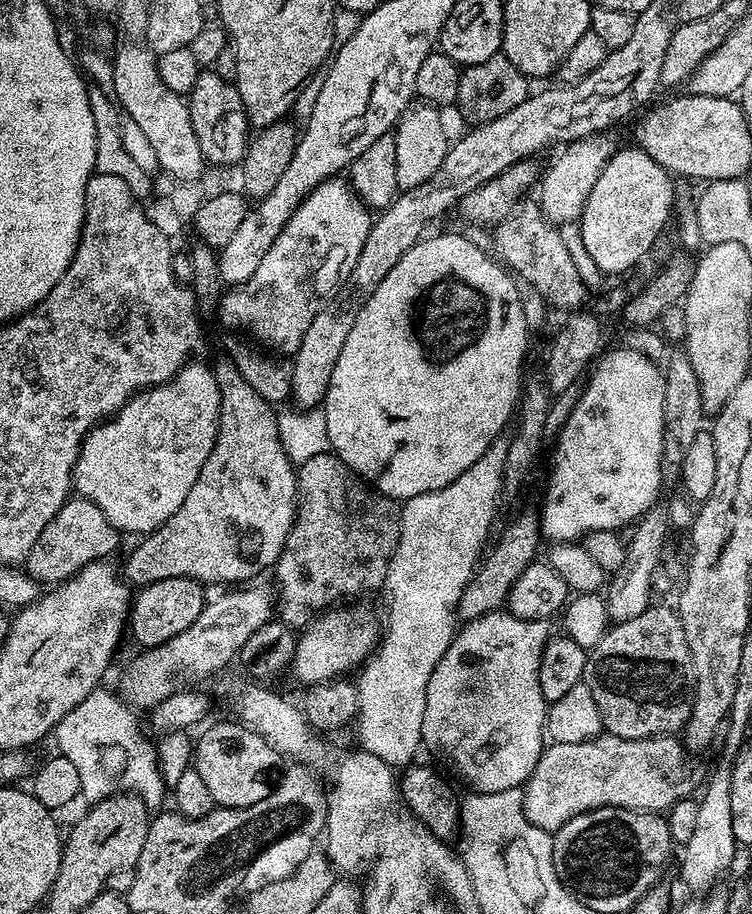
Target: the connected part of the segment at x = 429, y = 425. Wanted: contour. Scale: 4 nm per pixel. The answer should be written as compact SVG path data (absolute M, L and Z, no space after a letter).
M432 236L429 240L421 239L413 248L406 250L398 266L394 266L394 270L390 270L390 274L382 278L368 301L361 306L354 322L354 330L350 330L350 338L346 338L342 354L338 354L334 374L330 374L330 386L322 401L322 411L326 418L331 451L383 496L403 502L418 494L442 490L450 482L454 482L458 474L470 470L470 466L474 466L474 462L478 462L478 458L486 454L493 440L503 433L500 431L510 412L515 411L520 396L520 371L524 368L524 355L528 352L530 316L524 312L517 285L509 269L503 263L495 264L474 241L467 240L464 236Z

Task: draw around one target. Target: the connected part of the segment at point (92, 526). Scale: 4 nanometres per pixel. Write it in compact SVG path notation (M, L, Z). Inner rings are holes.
M69 498L38 534L38 540L34 542L26 561L26 571L37 585L63 584L85 564L111 557L111 552L116 548L116 536L118 530L93 500Z

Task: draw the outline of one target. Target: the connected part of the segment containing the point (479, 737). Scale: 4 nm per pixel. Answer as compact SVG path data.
M497 610L465 623L439 660L427 683L422 742L442 752L457 772L481 795L523 787L546 744L547 705L541 692L541 654L550 639L549 623L522 620Z

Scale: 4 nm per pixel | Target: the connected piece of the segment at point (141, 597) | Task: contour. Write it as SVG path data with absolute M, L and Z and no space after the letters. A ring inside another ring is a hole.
M175 576L174 578L162 578L153 584L145 584L135 593L130 604L127 627L130 629L130 636L133 636L141 645L141 649L157 648L170 638L182 634L186 626L202 614L206 603L205 585L198 580L191 580L185 576Z

